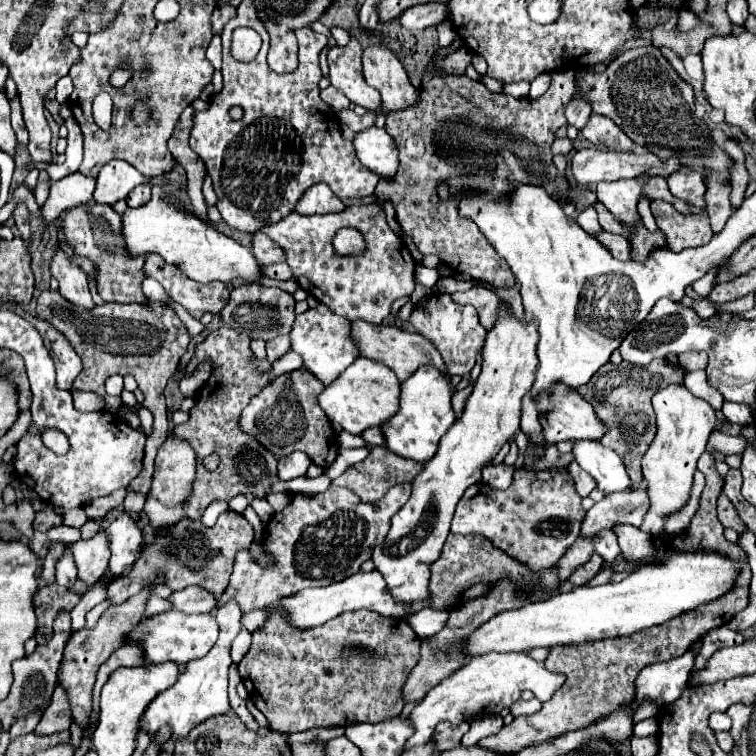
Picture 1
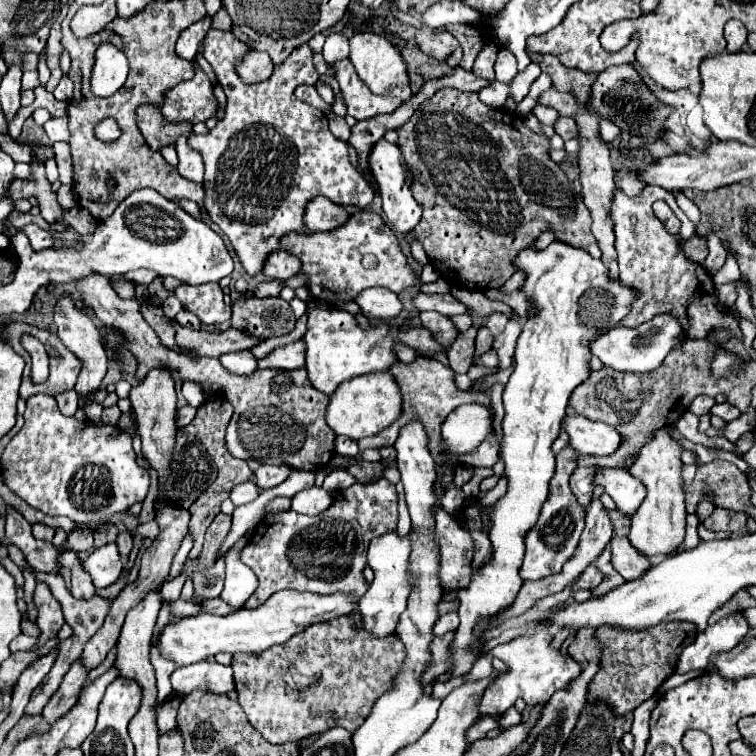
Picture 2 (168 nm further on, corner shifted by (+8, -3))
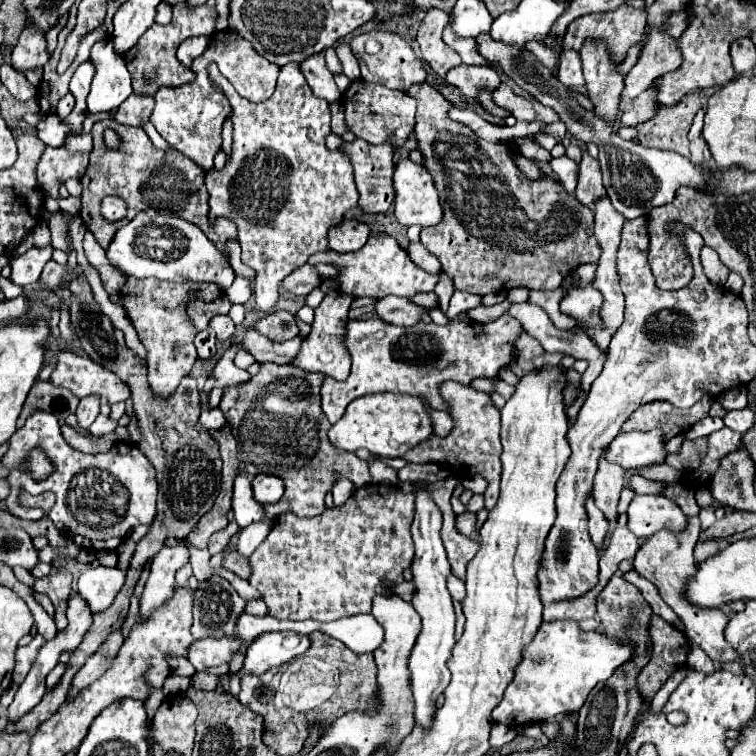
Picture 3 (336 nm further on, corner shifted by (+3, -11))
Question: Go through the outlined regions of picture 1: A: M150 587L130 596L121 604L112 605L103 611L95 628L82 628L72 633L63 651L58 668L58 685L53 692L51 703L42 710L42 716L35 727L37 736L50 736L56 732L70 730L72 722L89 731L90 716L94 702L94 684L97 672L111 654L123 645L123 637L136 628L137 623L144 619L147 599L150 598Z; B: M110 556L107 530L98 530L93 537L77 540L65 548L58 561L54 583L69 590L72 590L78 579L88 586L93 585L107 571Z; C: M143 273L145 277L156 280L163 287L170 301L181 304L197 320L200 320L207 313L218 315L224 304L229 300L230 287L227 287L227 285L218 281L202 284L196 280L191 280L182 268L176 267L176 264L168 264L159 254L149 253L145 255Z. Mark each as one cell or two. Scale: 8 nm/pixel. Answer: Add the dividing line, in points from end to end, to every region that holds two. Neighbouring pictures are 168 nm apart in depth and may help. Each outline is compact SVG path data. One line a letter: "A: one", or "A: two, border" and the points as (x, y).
A: two, border (58, 685), (63, 689), (72, 721)
B: two, border (69, 548), (74, 563), (78, 578)
C: one

